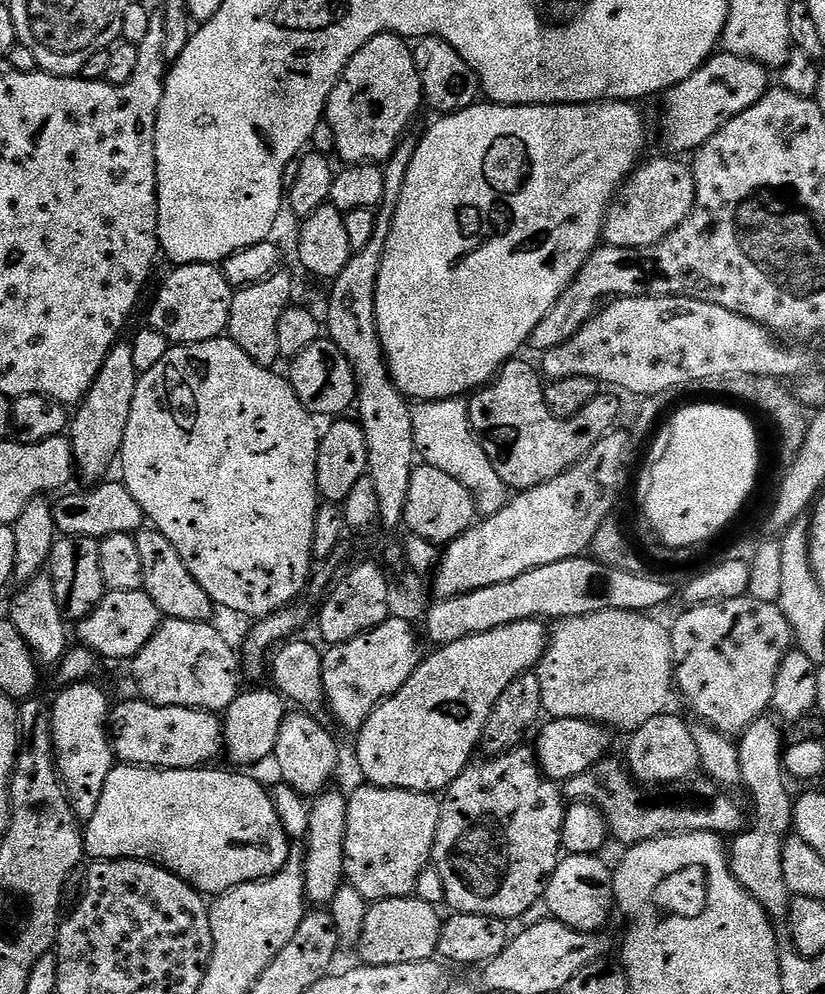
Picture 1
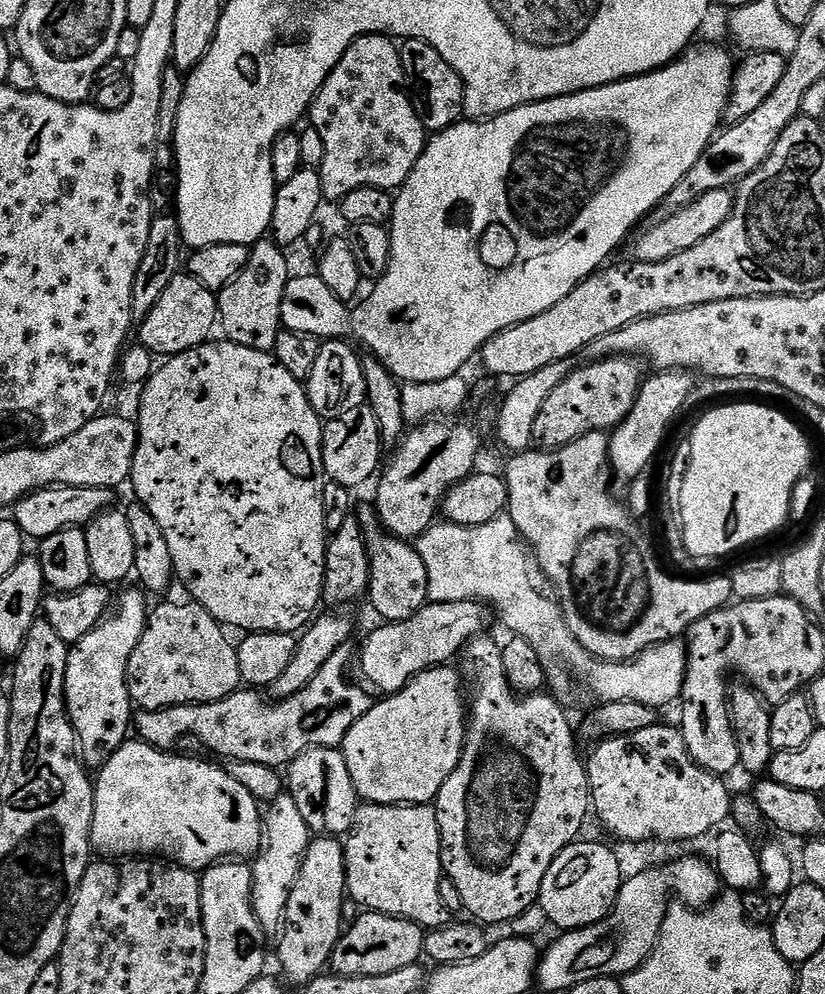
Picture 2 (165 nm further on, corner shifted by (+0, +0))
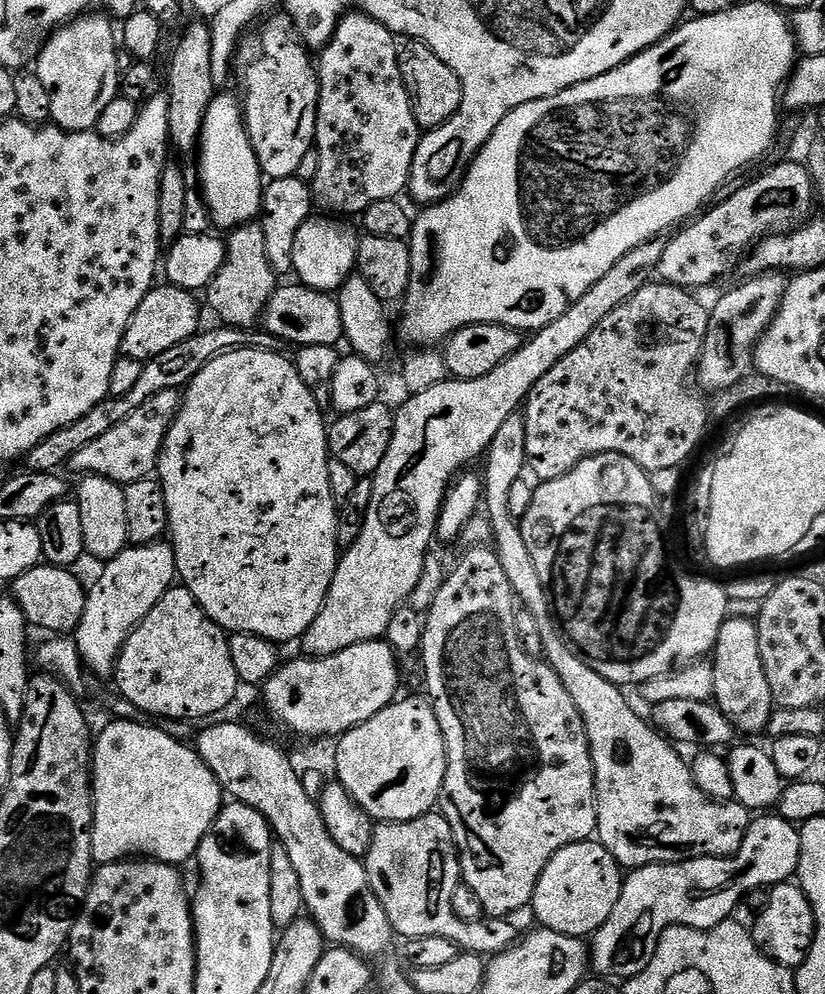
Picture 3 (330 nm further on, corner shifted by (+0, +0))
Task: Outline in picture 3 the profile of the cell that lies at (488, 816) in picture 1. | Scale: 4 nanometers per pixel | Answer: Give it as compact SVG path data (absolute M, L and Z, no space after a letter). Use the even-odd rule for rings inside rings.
M472 546L467 549L468 553L461 558L456 564L456 569L449 574L444 580L444 585L436 592L436 597L432 600L432 605L428 608L428 616L423 617L424 633L420 639L420 647L418 656L424 659L424 684L428 687L426 693L427 699L432 706L432 712L438 718L438 726L442 730L442 738L446 742L446 778L442 782L442 790L440 791L440 802L438 811L440 815L446 818L446 822L450 822L450 830L454 834L454 842L456 850L460 854L460 875L463 883L467 884L470 890L474 890L474 894L478 894L478 902L482 902L485 913L492 918L505 918L512 911L519 910L523 907L531 905L532 895L538 886L538 878L542 878L542 870L546 870L546 866L550 862L550 858L554 858L554 854L558 854L558 850L562 850L571 844L583 844L591 841L596 836L596 779L594 778L594 762L592 755L588 749L588 735L586 734L586 726L582 722L582 714L578 714L578 706L574 706L574 698L570 698L566 686L562 686L562 680L558 678L558 674L554 674L554 670L543 659L531 656L520 644L520 639L516 633L516 614L517 605L514 606L514 597L510 582L506 582L506 574L502 570L502 562L498 562L495 547L492 546Z

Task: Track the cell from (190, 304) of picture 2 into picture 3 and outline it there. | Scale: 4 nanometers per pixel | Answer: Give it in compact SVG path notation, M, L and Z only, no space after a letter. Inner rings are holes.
M154 286L142 298L142 306L134 310L134 318L130 318L130 326L126 326L126 334L122 338L121 353L135 360L150 361L158 354L166 354L173 346L189 340L196 332L201 331L200 304L193 293L171 286Z

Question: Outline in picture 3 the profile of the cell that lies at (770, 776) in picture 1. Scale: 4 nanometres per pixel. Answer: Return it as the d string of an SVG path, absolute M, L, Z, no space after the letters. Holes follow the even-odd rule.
M735 616L725 620L722 630L718 630L716 647L710 653L710 663L714 670L712 700L720 707L722 714L726 714L737 733L756 736L767 729L774 701L760 657L760 629L757 621Z

